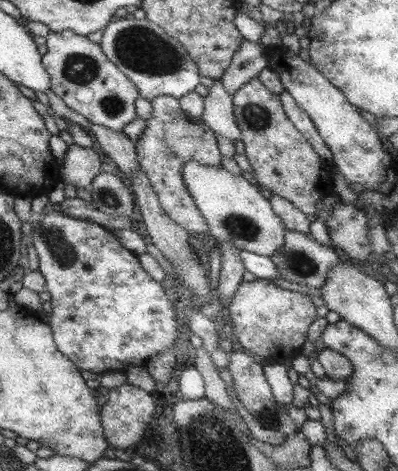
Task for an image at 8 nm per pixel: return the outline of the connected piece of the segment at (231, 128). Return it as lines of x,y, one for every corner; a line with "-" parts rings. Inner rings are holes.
220,79
213,81
214,84
208,87
208,95
204,98
205,109
201,118
216,134
230,138
234,143
240,139
241,132
234,117
233,96
226,92

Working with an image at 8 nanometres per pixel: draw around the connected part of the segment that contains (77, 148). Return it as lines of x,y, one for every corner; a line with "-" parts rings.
75,142
64,160
61,179
77,188
92,188
94,181
102,172
100,152

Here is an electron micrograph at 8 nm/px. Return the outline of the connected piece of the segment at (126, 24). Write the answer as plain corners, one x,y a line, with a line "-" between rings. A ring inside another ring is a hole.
120,19
104,30
101,43
108,58
111,58
138,88
140,97
150,102
163,96
181,99
201,84
198,64
191,54
188,54
187,47
182,46
156,23
146,19

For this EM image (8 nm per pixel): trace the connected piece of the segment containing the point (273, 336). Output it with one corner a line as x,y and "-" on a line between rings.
266,279
242,281
226,310
229,310
232,320
233,335
242,348
255,356
266,358
270,364
282,365
285,364
284,360
296,358
306,342
310,324
317,319
312,297
279,287

